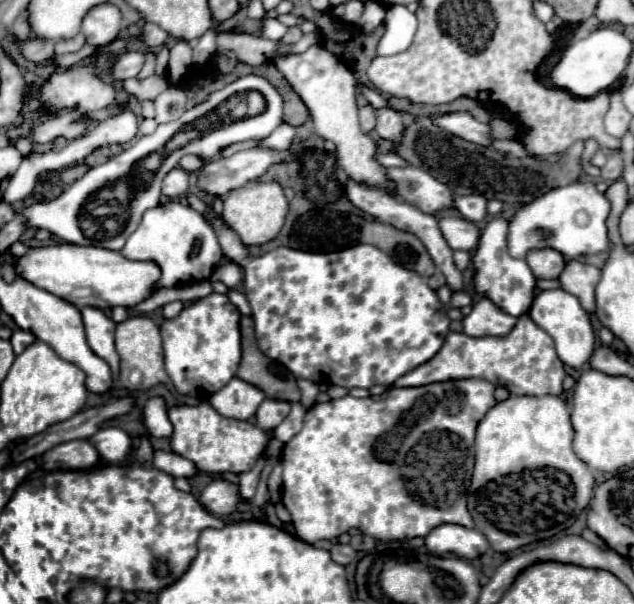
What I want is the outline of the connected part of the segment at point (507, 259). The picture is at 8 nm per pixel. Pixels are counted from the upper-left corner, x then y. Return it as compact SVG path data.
M493 220L489 222L489 228L483 230L473 254L473 268L475 268L473 286L477 294L489 298L499 310L519 318L521 314L527 314L533 304L537 278L533 276L531 268L525 264L525 260L515 260L507 254L505 236L507 236L507 220Z

